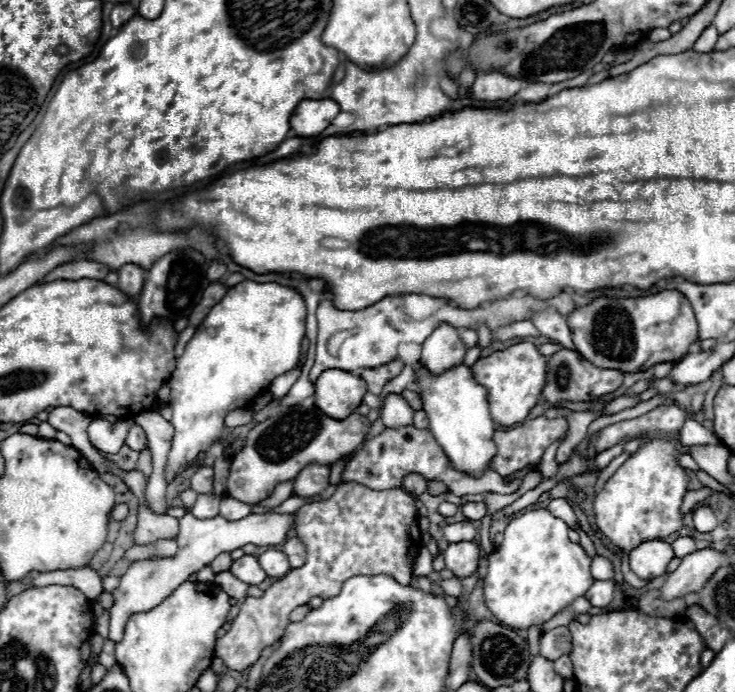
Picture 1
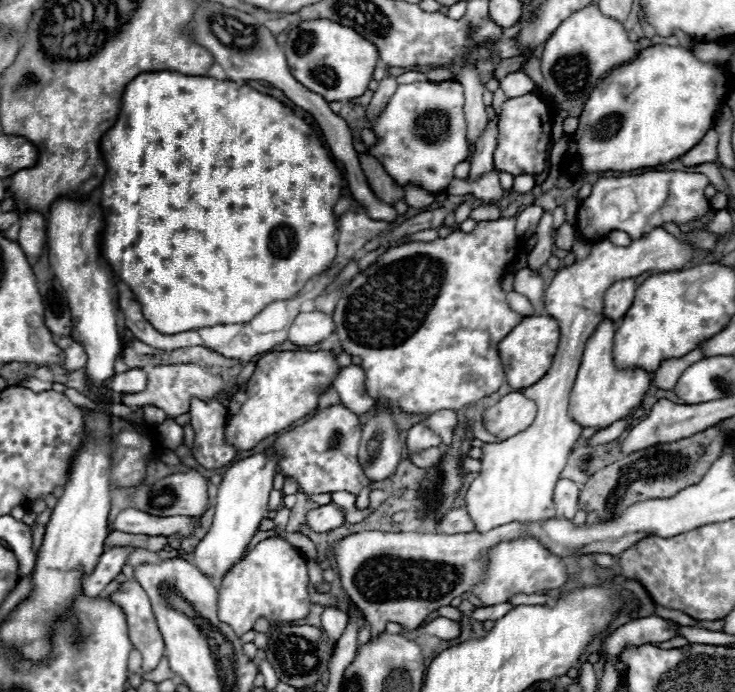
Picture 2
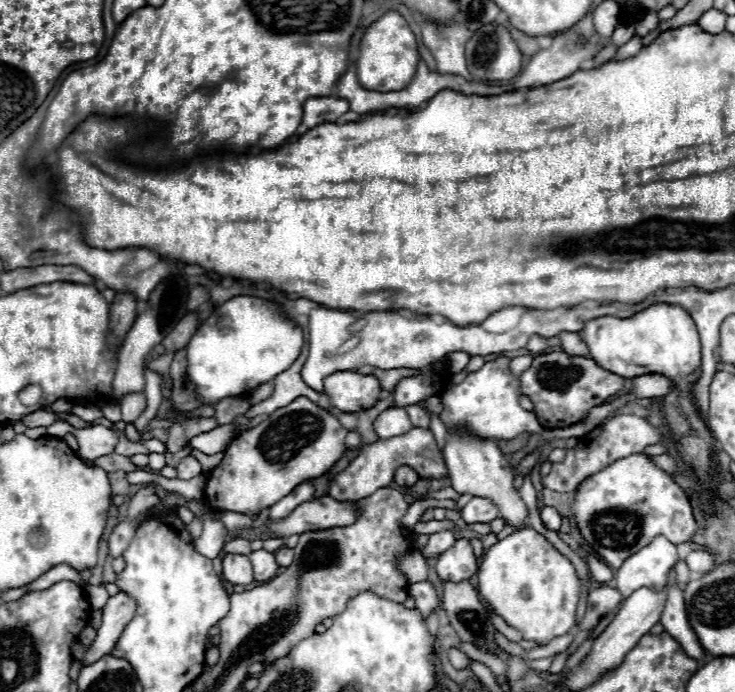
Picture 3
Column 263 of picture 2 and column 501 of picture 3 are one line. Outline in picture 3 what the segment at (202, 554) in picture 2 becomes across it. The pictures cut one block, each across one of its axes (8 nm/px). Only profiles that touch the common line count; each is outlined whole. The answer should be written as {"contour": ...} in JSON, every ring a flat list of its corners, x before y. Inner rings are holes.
{"contour":[[460,432,450,434,444,446,444,460,448,466,448,478,452,488,458,494,472,494,476,498,490,498,498,506,498,518,502,518,514,530,526,526,528,508,520,498,520,492,514,488,514,468,508,458,500,452,492,440,476,440,472,436,462,436]]}

